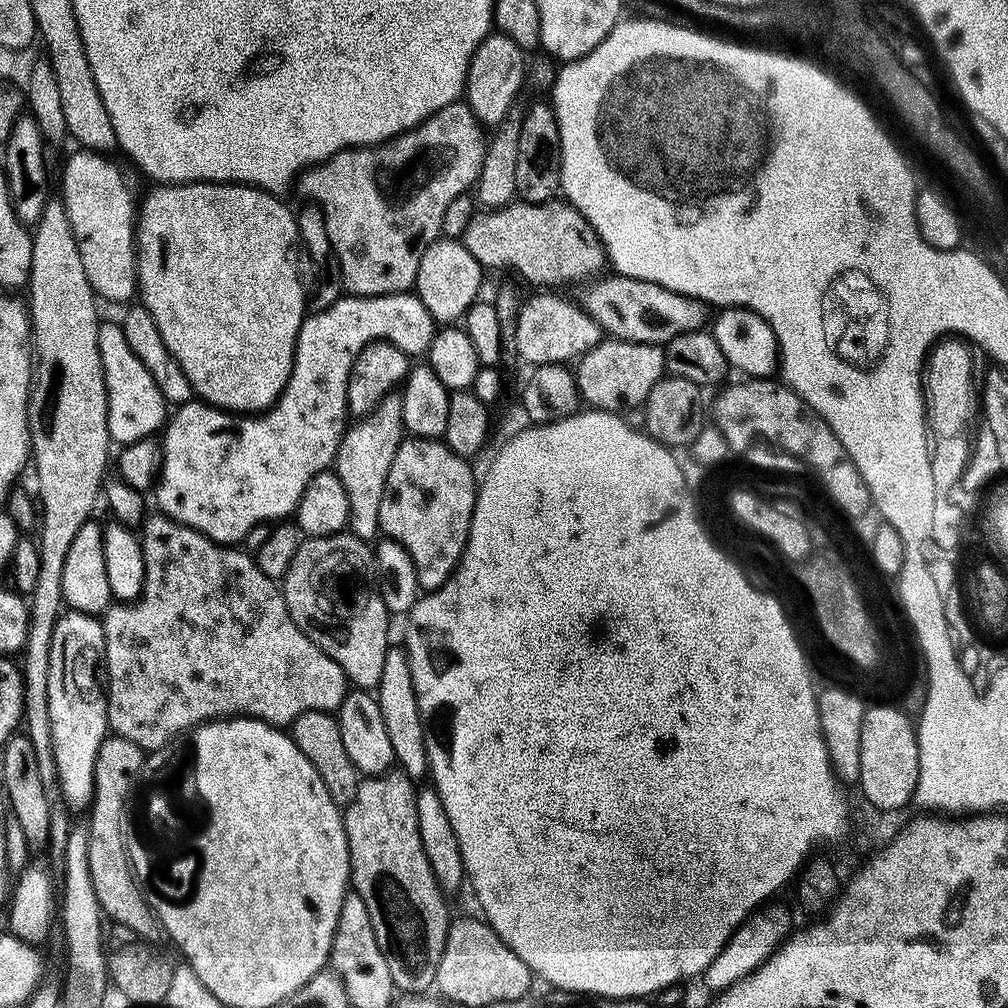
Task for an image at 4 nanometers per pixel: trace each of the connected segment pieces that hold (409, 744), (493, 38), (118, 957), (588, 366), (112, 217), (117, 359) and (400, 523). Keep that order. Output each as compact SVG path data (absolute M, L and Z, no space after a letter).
M389 647L386 662L382 666L382 678L374 690L378 710L382 710L382 722L386 726L386 735L390 737L390 746L394 750L396 764L414 782L429 775L428 745L430 732L426 727L424 715L418 706L418 694L414 694L414 674L410 672L408 653L403 647Z
M493 31L478 46L468 67L466 103L472 107L481 124L498 126L508 117L509 112L513 111L515 104L512 103L515 102L524 80L526 84L524 56L526 56L525 49L520 48L510 38L506 38L497 31Z
M108 922L103 925L101 946L104 949L107 979L132 1004L161 1004L167 998L173 965L160 957L159 947L148 943L124 924Z
M604 338L575 361L574 373L580 399L589 409L624 414L627 413L627 408L639 409L645 403L650 390L666 376L666 352L659 344L639 344L629 340Z
M76 150L64 164L62 199L70 226L86 266L86 278L101 301L131 301L138 292L136 279L136 221L138 196L128 189L124 172L103 152Z
M101 323L98 330L98 352L104 367L104 381L108 395L108 434L120 446L127 446L155 437L165 427L166 401L158 390L150 370L138 362L138 354L130 350L130 342L126 342L123 323Z
M405 438L400 443L398 454L394 454L382 494L382 507L378 509L380 532L387 539L406 546L418 570L418 586L424 592L433 592L442 587L451 578L452 571L464 553L478 491L478 476L472 473L468 464L471 463L465 457L454 454L454 450L450 450L443 439Z

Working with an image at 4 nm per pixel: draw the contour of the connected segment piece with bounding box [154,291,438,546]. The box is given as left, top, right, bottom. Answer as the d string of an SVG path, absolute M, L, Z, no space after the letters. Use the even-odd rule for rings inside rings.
M411 291L395 292L385 296L354 296L348 294L336 300L334 306L330 306L326 310L305 315L300 327L300 333L296 339L296 361L292 367L292 373L286 382L284 393L280 395L279 400L267 412L244 414L237 418L233 413L225 412L223 408L215 408L214 405L205 404L199 398L193 398L189 404L179 405L173 411L176 412L173 416L171 413L170 419L162 432L162 459L158 473L158 483L154 488L156 500L160 503L159 511L170 519L176 520L179 524L185 524L202 534L206 534L215 544L223 544L225 546L236 546L241 542L247 541L250 530L254 530L259 524L280 522L285 518L291 517L295 513L296 507L300 505L300 499L308 483L319 472L325 471L335 461L340 440L344 437L346 431L344 420L347 421L349 419L348 379L350 378L350 370L354 366L354 358L358 358L358 354L367 344L373 344L376 340L387 340L389 344L398 346L409 358L420 358L427 353L428 347L432 344L432 339L435 338L437 331L438 324L437 321L433 320L430 310L426 310L426 306L422 306L420 297Z

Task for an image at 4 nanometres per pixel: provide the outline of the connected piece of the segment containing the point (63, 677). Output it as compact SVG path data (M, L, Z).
M68 610L57 619L50 646L50 678L48 679L49 720L52 723L51 763L56 764L60 792L72 808L87 809L96 786L96 759L102 742L109 735L108 694L104 663L104 626L95 615Z

